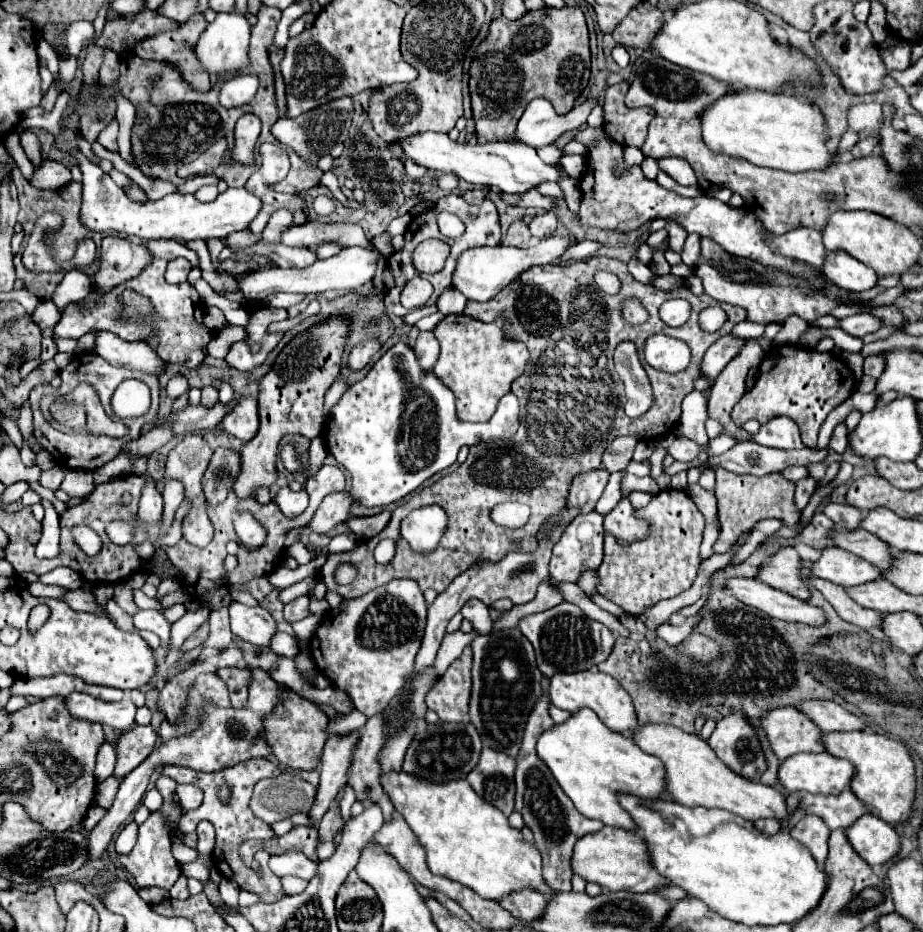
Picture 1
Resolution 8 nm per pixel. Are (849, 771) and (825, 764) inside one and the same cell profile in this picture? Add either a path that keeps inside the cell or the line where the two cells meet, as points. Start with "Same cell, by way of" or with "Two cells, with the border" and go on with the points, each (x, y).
Same cell, by way of (837, 766)

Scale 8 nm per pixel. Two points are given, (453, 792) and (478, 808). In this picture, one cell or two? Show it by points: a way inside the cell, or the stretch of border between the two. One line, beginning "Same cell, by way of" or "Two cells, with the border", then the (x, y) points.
Same cell, by way of (467, 795)

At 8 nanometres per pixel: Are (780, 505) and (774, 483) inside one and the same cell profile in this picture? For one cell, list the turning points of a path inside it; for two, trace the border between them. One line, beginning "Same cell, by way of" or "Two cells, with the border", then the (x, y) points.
Same cell, by way of (777, 494)

